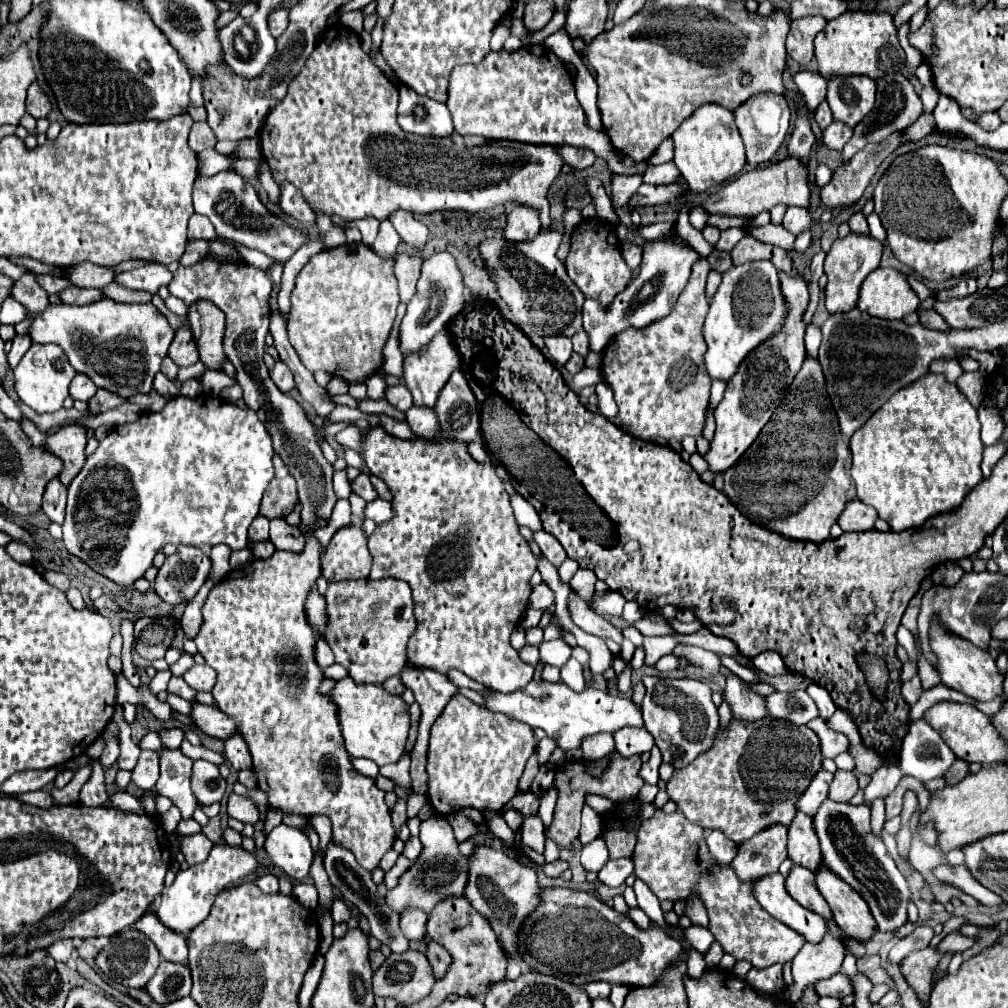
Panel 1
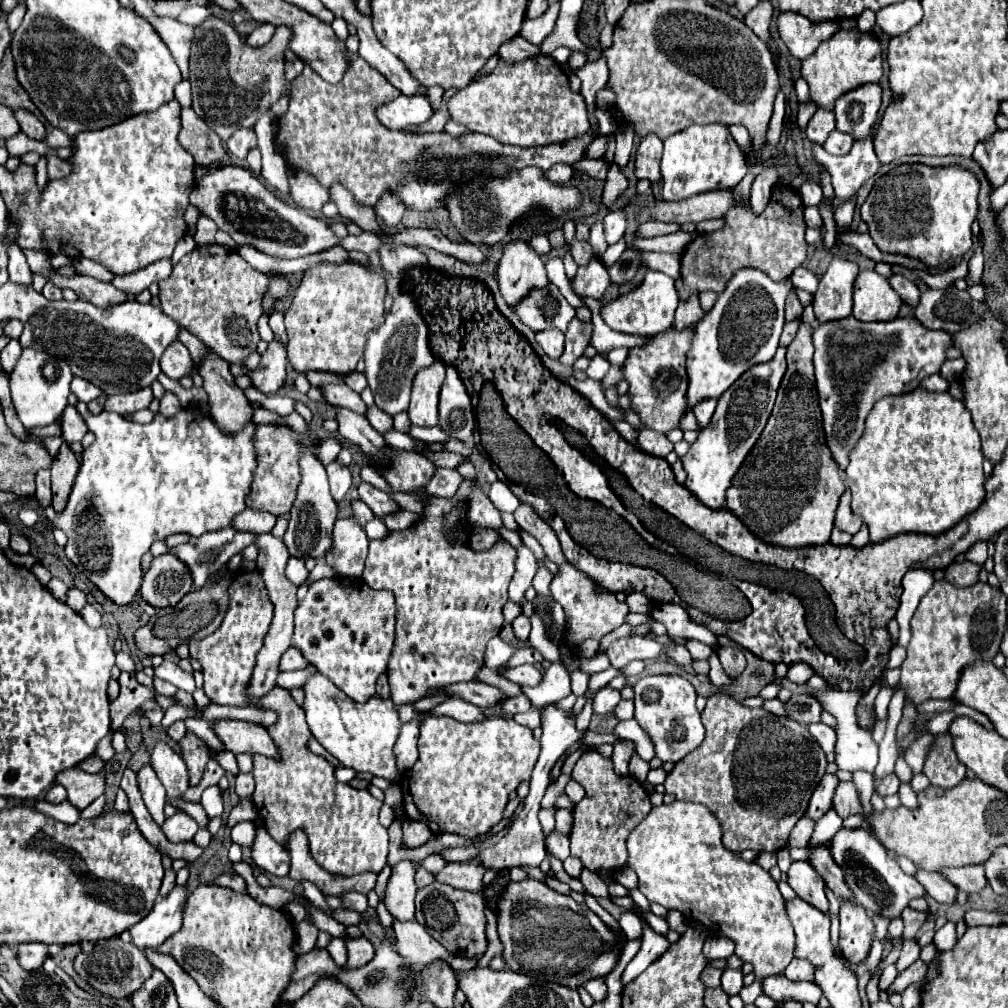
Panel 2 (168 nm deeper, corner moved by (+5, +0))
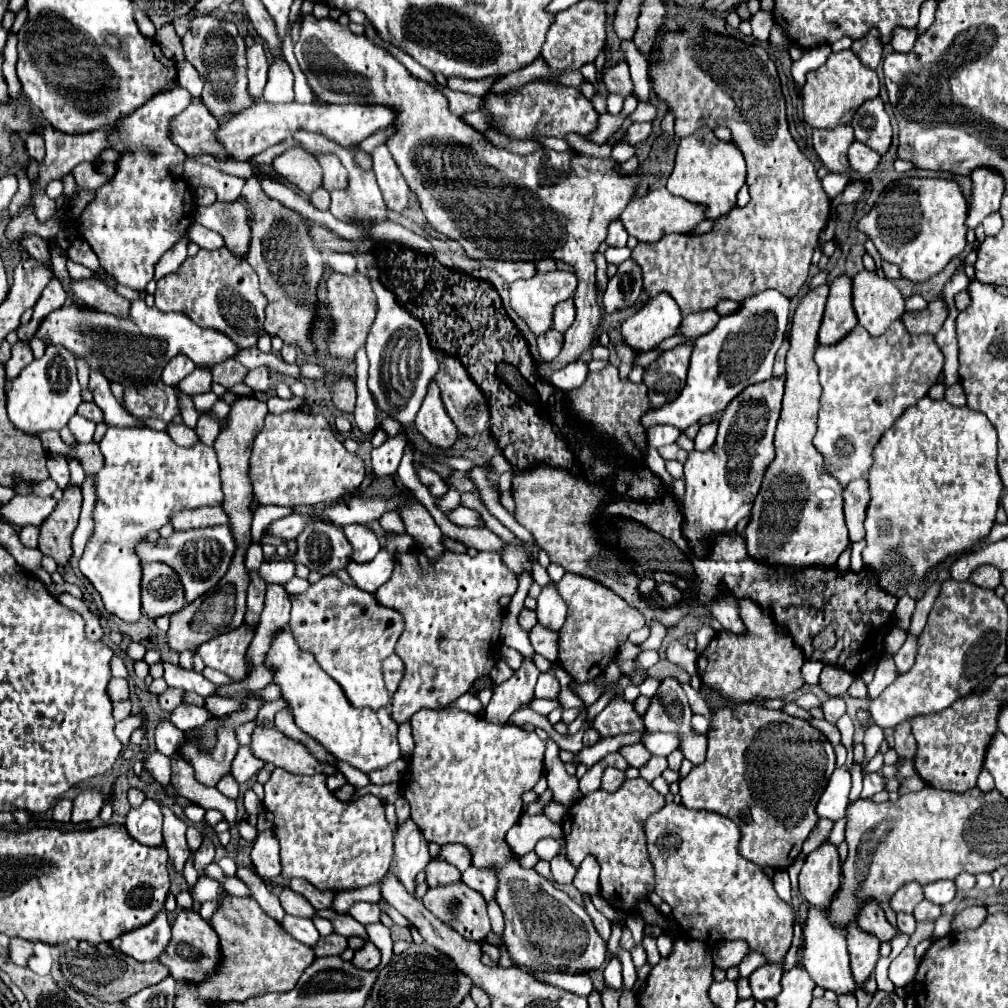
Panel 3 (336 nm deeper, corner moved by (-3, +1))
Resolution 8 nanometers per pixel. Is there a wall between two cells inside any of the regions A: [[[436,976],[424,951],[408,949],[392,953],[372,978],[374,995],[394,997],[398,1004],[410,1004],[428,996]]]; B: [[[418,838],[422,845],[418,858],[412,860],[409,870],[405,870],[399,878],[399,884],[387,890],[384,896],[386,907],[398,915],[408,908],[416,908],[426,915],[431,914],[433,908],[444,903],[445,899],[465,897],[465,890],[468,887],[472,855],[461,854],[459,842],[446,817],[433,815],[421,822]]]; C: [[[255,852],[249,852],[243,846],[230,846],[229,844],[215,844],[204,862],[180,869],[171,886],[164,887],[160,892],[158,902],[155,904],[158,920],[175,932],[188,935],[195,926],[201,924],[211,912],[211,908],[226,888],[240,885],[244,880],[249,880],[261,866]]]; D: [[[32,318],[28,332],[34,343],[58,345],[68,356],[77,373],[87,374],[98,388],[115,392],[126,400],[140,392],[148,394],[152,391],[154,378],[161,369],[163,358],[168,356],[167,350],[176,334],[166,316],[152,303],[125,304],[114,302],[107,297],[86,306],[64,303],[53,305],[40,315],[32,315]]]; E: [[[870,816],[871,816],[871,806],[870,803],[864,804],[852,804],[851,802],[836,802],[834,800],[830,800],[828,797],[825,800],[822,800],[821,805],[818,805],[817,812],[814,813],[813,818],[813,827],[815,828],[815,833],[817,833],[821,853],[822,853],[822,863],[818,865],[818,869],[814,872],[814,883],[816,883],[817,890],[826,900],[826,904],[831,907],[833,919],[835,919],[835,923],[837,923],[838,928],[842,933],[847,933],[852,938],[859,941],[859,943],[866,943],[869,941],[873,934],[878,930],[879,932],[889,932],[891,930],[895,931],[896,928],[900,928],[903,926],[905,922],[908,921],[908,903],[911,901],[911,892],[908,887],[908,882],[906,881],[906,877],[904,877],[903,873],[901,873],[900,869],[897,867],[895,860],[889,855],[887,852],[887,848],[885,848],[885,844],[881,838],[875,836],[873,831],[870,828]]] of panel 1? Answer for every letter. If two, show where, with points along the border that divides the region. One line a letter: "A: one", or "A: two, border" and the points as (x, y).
A: one
B: one
C: one
D: one
E: two, border (822, 862), (844, 879), (860, 895), (874, 919), (876, 930)

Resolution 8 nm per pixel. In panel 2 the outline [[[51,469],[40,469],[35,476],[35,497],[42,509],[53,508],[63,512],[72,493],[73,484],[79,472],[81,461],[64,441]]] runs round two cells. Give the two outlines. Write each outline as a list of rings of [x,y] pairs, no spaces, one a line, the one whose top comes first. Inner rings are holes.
[[[64,441],[59,449],[59,454],[53,460],[51,467],[51,508],[57,514],[66,508],[81,465],[80,457],[72,452],[69,443]]]
[[[40,469],[35,476],[35,497],[42,509],[51,507],[51,469]]]

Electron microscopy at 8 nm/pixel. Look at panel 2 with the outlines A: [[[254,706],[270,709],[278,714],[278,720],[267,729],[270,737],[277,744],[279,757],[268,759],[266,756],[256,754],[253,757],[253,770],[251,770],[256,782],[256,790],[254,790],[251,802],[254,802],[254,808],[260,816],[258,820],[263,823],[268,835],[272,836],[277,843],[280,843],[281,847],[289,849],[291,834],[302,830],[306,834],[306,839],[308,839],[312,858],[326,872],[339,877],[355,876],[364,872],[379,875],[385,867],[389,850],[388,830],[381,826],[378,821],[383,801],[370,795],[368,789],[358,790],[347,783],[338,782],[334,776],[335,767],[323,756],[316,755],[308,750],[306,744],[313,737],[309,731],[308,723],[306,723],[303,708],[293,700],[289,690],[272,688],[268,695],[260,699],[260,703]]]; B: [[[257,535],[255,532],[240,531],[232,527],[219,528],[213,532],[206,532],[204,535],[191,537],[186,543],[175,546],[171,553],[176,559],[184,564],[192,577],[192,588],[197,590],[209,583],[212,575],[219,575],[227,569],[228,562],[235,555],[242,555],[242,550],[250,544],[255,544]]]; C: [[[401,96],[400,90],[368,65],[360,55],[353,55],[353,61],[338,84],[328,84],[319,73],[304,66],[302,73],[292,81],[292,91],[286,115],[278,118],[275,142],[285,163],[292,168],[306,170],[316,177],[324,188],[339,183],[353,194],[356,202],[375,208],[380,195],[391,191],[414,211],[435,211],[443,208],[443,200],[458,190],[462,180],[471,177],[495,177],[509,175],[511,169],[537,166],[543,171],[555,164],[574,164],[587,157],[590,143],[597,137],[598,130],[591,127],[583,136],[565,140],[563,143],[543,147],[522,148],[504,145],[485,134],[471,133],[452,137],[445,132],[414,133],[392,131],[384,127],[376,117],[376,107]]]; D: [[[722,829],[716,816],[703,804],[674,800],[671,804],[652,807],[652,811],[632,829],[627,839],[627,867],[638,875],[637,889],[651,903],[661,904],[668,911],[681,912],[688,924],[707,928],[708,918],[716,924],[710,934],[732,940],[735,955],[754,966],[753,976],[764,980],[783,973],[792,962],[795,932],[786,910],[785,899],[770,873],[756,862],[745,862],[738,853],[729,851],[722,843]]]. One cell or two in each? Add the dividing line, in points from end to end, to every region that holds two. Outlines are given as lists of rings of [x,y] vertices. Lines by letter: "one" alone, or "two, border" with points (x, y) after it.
A: one
B: one
C: one
D: one

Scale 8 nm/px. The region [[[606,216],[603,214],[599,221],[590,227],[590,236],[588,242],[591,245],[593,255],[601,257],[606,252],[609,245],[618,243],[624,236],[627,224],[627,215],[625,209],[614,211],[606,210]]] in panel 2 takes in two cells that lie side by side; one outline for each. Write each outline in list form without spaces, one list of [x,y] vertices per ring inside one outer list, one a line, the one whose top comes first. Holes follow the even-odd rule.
[[[618,209],[614,211],[606,210],[606,216],[603,214],[600,218],[603,225],[604,237],[606,243],[614,245],[624,236],[627,224],[627,215],[625,209]]]
[[[600,219],[590,227],[588,242],[591,245],[593,255],[596,255],[597,257],[601,257],[609,247],[609,244],[606,243],[606,239],[604,237],[603,225]]]

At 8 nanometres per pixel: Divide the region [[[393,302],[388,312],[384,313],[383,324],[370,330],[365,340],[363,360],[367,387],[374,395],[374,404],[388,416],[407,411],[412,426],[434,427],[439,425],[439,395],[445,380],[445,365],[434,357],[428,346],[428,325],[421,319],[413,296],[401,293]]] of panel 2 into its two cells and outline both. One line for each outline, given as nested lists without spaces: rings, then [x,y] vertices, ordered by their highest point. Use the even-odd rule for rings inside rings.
[[[401,293],[393,302],[388,312],[384,313],[383,324],[368,332],[363,353],[364,364],[366,364],[364,376],[368,381],[367,387],[374,395],[374,404],[390,417],[408,410],[411,401],[411,388],[416,374],[419,370],[432,367],[436,359],[428,346],[428,325],[421,319],[413,296]]]
[[[437,358],[432,367],[418,371],[407,410],[412,426],[430,428],[439,425],[439,395],[444,380],[445,365]]]

